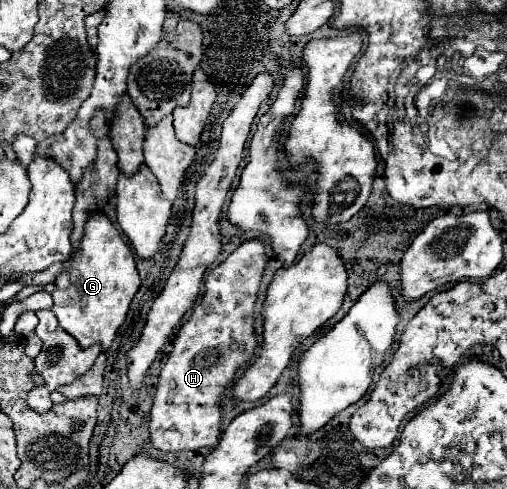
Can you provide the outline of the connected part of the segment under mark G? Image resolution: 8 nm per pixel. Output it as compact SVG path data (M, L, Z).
M98 213L88 219L76 257L54 285L52 311L58 317L60 327L70 333L82 349L98 343L102 351L106 351L126 321L130 303L140 287L134 253L106 215Z

